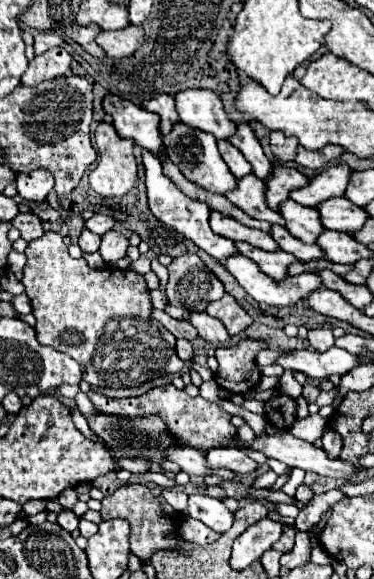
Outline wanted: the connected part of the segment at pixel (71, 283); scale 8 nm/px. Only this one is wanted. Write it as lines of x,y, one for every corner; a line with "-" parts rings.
45,232
39,240
33,240
29,242
29,246
25,248
25,256
27,256
27,264
23,268
23,284
25,284
25,294
31,298
31,306
33,306
33,316
37,318
37,324
35,324
35,332
37,332
37,340
39,344
45,344
45,346
53,346
57,348
59,352
71,356
73,360
77,360
81,364
81,370
83,370
83,380
89,382
93,388
135,388
135,386
141,386
145,382
151,382
155,378
161,378
165,374
177,374
185,368
185,362
177,356
175,352
175,336
163,328
157,320
151,318
151,310
153,310
153,304
151,304
151,290
149,286
145,284
145,278
143,274
135,272
133,268
127,268
127,270
115,270
115,268
99,268
99,270
93,270
87,266
85,258
71,258
69,252
67,252
67,246
61,238
61,234
57,232

